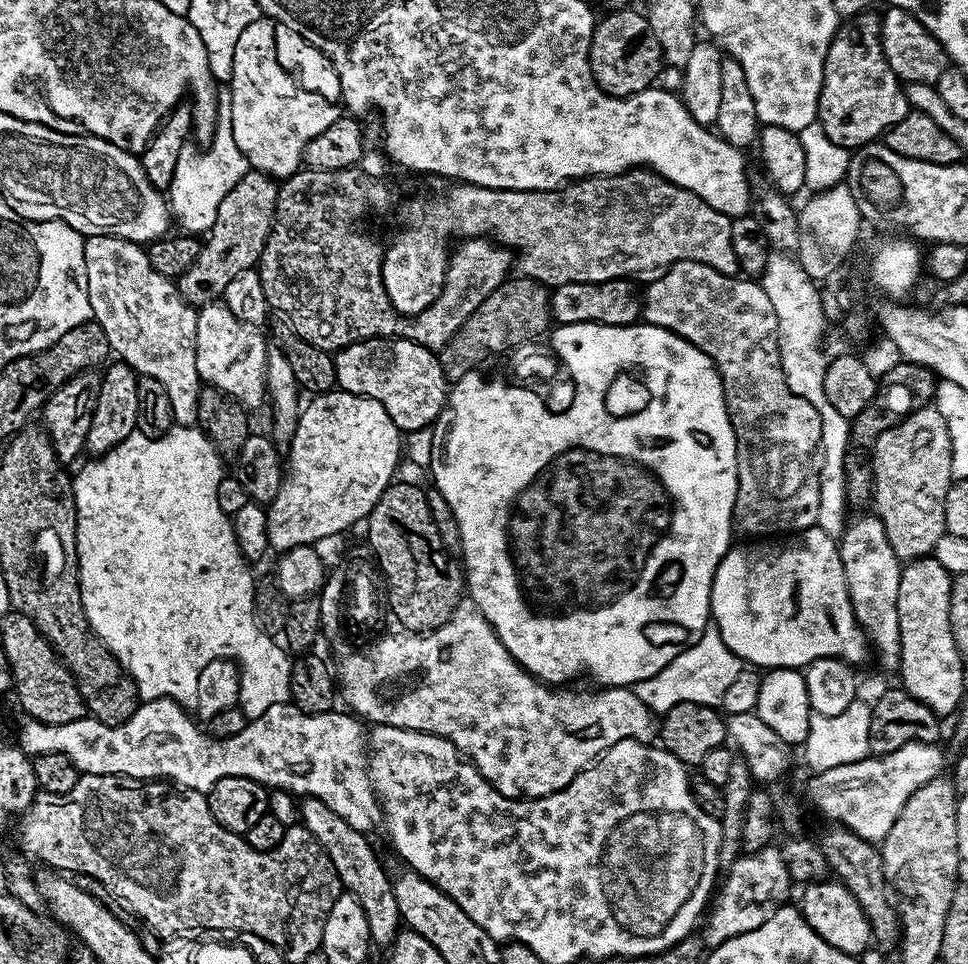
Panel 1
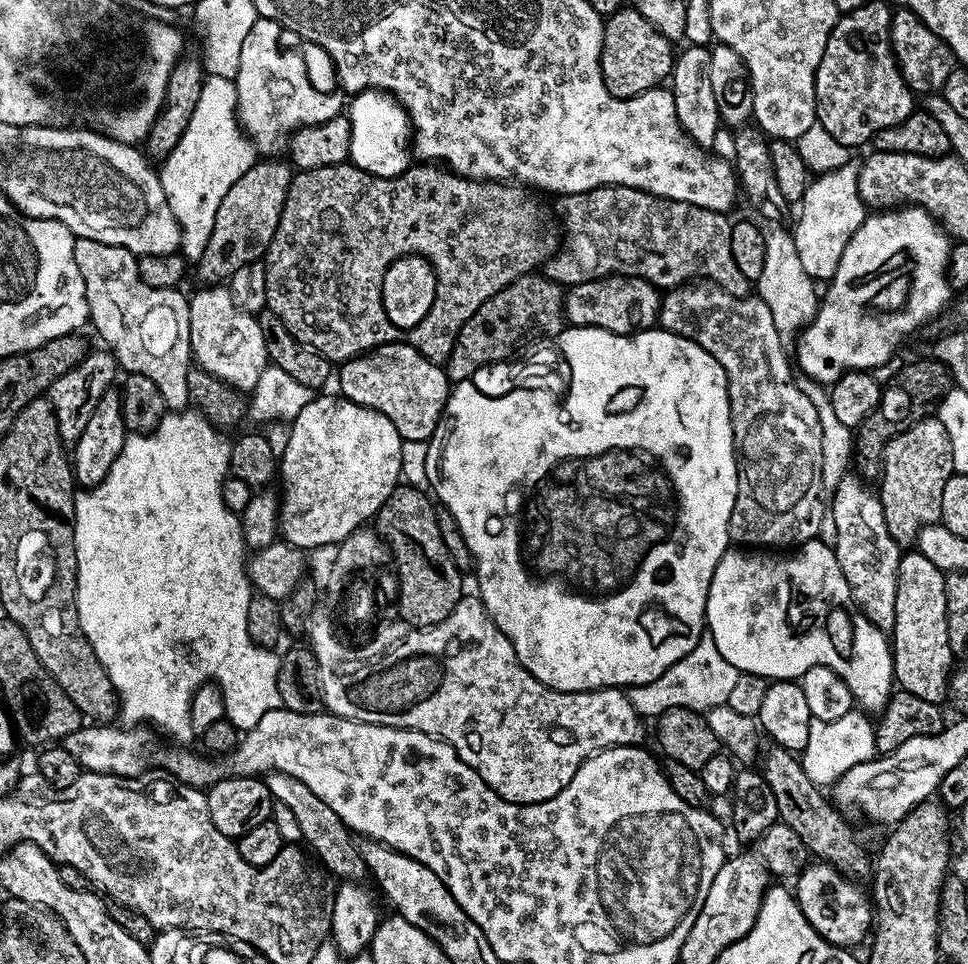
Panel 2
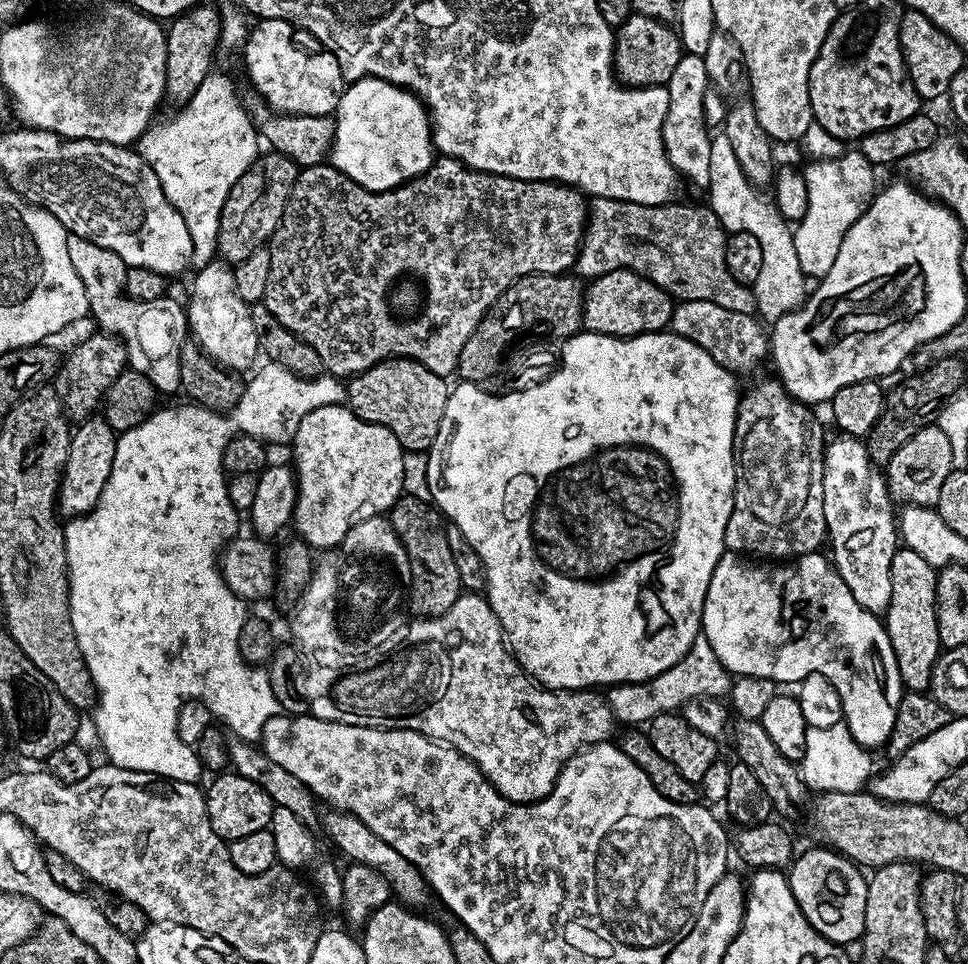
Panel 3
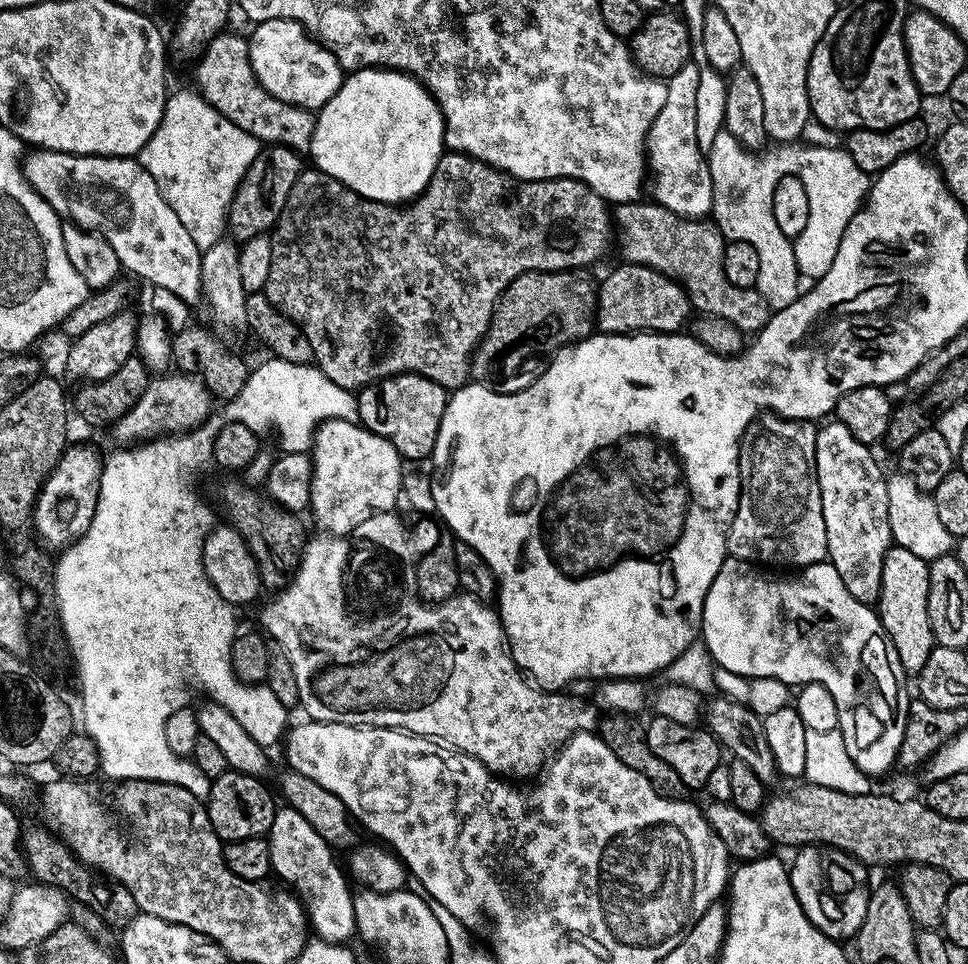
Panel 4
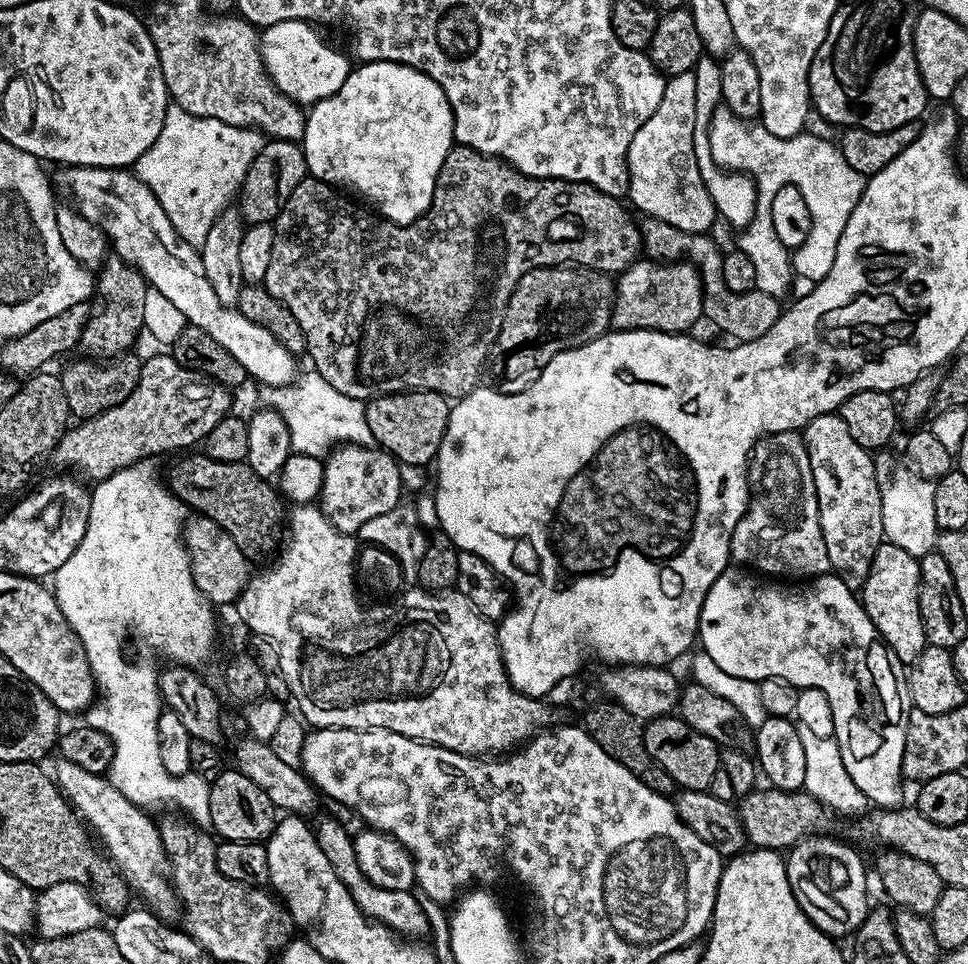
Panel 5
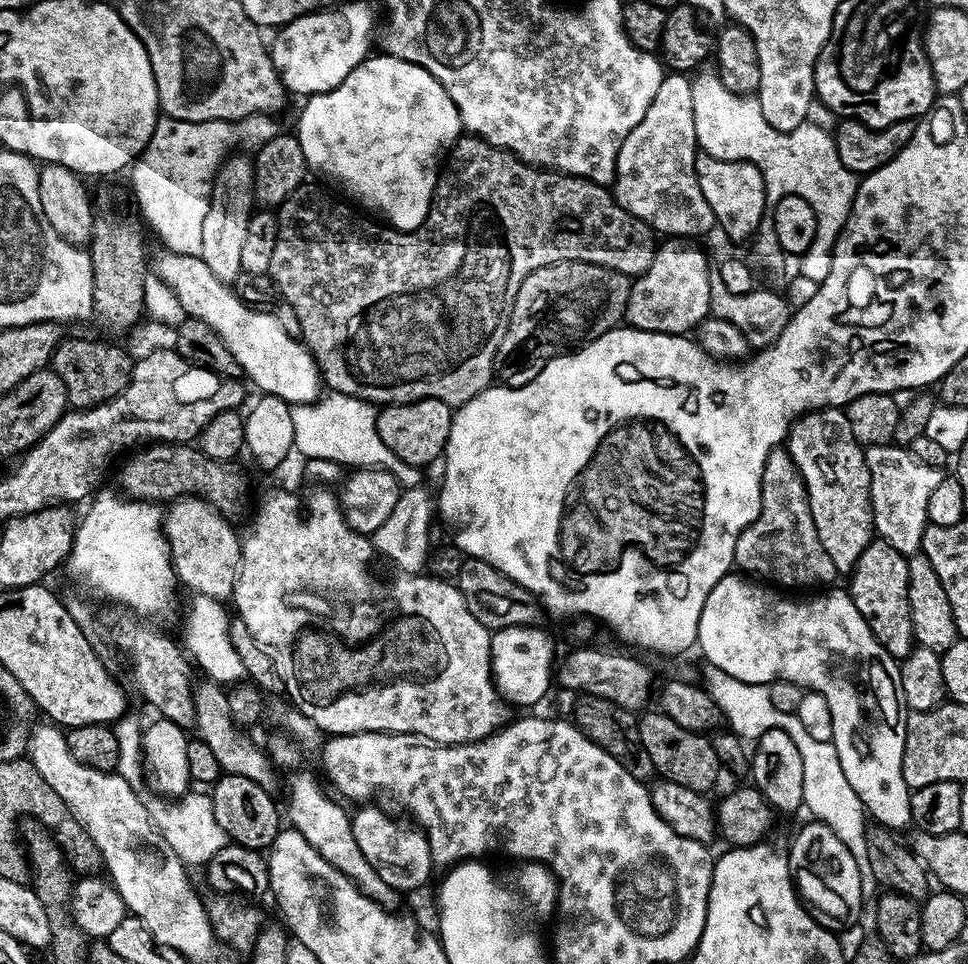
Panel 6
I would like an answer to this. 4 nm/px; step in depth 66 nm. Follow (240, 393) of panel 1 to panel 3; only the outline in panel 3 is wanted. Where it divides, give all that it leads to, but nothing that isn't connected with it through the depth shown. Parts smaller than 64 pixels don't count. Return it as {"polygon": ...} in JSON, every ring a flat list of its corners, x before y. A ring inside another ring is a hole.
{"polygon":[[213,262,195,274,192,293,186,299,191,335,210,359,237,374,247,373,257,363,260,343,258,334,254,334,252,309,245,300,238,298,235,271,223,263]]}

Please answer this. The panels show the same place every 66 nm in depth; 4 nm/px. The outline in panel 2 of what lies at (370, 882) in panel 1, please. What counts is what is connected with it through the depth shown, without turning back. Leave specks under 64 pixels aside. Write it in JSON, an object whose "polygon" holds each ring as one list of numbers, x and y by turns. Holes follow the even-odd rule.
{"polygon":[[280,771,265,773,262,779,273,799,277,803,288,806,293,811,294,818,298,821,298,830,303,843,309,849,316,848,316,852,314,851,315,859,333,877,341,876,339,879,344,882,360,882,368,876,368,868,360,853,357,837,345,826,342,818,338,818,338,814,334,813,334,810,331,810,326,802,323,802,322,798,314,794,298,778,291,778,288,774,282,774]]}

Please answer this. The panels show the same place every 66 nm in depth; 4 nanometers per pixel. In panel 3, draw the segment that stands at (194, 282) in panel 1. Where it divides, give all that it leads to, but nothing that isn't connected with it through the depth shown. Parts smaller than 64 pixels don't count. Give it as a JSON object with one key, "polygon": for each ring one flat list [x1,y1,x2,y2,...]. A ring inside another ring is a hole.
{"polygon":[[271,150,257,155,253,164,234,182,234,190,226,198,218,226,216,250,225,265,241,264,254,250,265,247,271,241,278,222,282,222,282,210,290,198,290,190,296,181,298,165,280,152]]}

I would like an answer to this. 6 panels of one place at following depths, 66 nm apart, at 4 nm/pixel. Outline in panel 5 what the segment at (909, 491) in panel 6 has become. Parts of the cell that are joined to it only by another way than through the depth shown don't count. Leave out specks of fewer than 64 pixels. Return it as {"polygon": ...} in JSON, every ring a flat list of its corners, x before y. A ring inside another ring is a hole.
{"polygon":[[880,450,874,456,874,474,878,482,878,494,882,498,882,526,884,540,894,546,902,546,906,554,925,556,938,544,938,529,934,514,934,484,911,467,907,459,898,457,892,450]]}

